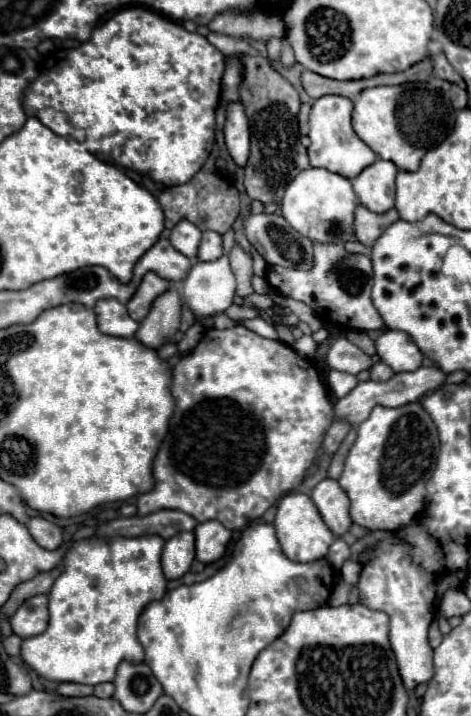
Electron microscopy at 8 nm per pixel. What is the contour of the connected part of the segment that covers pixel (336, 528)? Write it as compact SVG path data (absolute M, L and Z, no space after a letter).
M327 477L321 483L317 483L311 493L311 499L317 505L323 521L337 537L341 537L351 527L349 497L335 479Z

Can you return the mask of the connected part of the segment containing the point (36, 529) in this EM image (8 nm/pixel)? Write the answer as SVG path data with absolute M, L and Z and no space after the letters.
M33 517L27 523L29 533L33 535L33 539L45 547L45 549L57 549L63 543L63 531L59 525L47 521L45 517Z

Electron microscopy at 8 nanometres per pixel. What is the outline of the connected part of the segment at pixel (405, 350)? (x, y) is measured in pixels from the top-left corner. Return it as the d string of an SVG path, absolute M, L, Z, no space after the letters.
M391 329L383 331L377 337L375 347L381 361L387 363L395 373L415 371L421 367L423 355L419 347L411 341L411 337L407 337L407 333L403 331L391 331Z

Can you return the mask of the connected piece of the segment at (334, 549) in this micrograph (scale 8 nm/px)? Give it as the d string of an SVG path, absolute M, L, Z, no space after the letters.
M335 539L335 543L329 547L327 561L329 561L335 569L341 569L341 565L343 565L349 557L351 557L349 545L347 545L343 539Z

